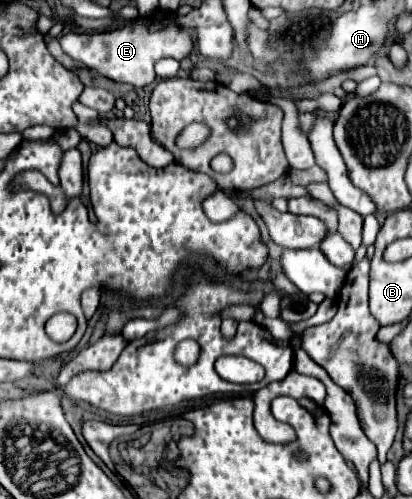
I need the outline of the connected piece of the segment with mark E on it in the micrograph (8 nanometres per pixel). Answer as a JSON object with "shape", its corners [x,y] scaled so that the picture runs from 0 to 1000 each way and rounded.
{"shape":[[[318,48],[299,52],[274,64],[250,64],[250,68],[158,68],[143,72],[143,88],[158,108],[172,116],[206,124],[221,140],[240,144],[245,152],[289,164],[289,168],[318,168],[328,176],[347,176],[376,160],[376,124],[391,116],[425,116],[444,120],[464,96],[464,72],[449,68],[434,52],[415,48],[391,64],[362,64],[357,52],[347,48]]]}

